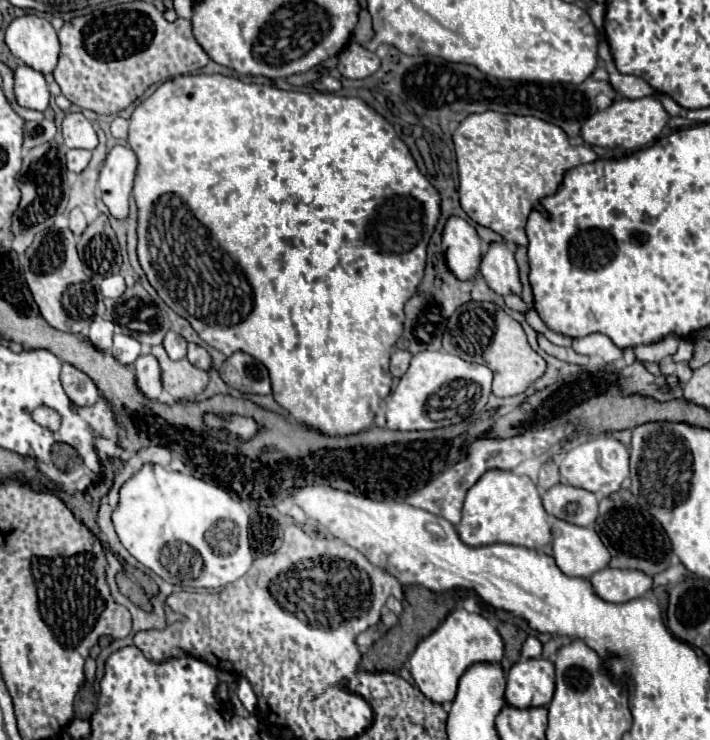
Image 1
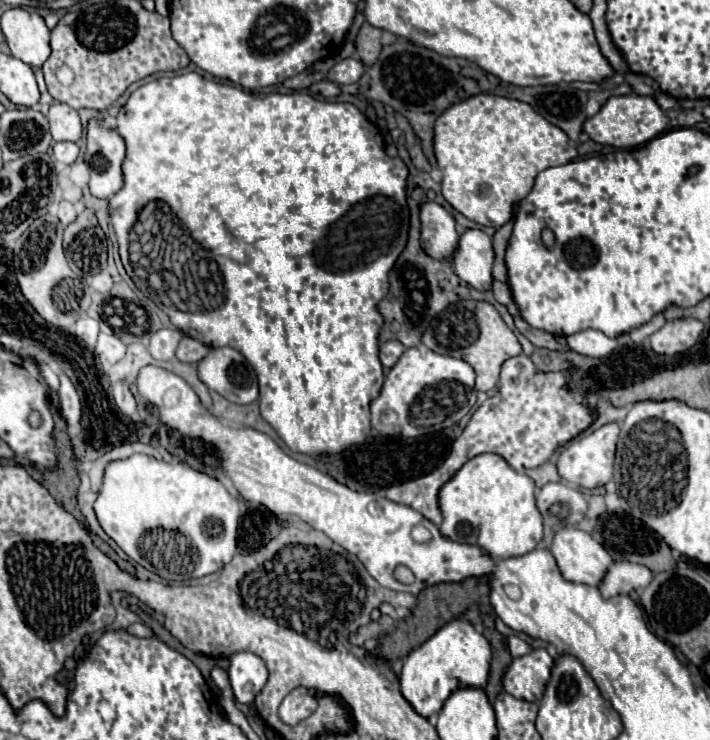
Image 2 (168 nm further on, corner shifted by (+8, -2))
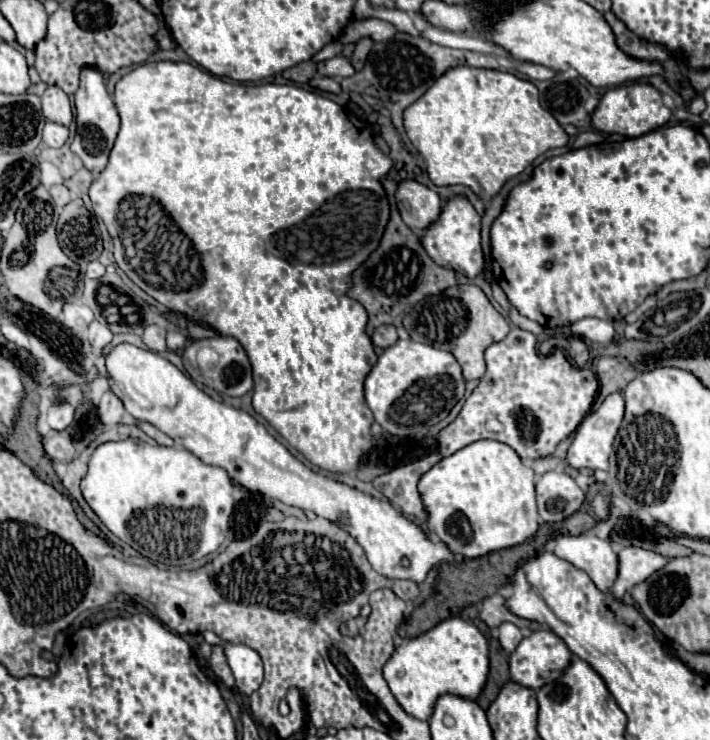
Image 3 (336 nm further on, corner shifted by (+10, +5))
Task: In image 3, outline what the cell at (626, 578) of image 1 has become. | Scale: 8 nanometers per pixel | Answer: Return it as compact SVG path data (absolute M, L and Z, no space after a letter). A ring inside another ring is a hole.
M624 547L618 553L618 577L612 585L612 593L622 599L626 591L630 591L634 585L646 581L652 573L662 569L666 565L666 559L654 551L638 549L638 547Z

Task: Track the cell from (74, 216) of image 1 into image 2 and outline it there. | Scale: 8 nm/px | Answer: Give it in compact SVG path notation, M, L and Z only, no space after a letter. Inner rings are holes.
M62 202L60 204L60 210L58 210L58 218L62 224L70 224L74 218L76 218L76 210L70 202Z

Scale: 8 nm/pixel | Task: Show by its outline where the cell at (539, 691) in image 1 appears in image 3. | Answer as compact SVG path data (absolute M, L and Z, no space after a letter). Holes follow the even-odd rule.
M540 629L522 639L510 655L510 677L528 689L540 689L544 683L562 675L570 663L566 643L552 631Z

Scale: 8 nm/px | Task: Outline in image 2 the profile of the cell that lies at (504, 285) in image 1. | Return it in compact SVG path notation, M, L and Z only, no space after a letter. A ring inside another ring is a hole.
M464 230L458 238L458 248L450 258L450 264L454 266L454 272L472 288L490 290L494 264L490 236L482 230Z

